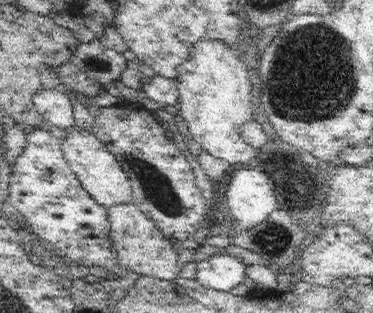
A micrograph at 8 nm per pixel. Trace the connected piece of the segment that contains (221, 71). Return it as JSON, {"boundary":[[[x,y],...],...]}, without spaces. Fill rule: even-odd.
{"boundary":[[[201,41],[191,57],[178,67],[178,101],[182,117],[188,126],[192,141],[195,141],[201,152],[227,162],[247,163],[255,157],[255,149],[248,148],[241,141],[241,127],[245,121],[251,119],[253,109],[251,102],[255,88],[251,83],[251,71],[243,59],[235,52],[227,49],[223,43],[217,41]]]}

